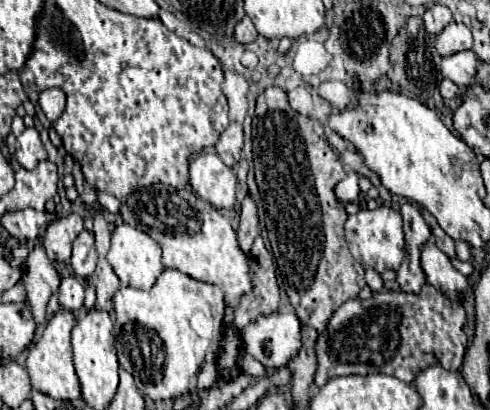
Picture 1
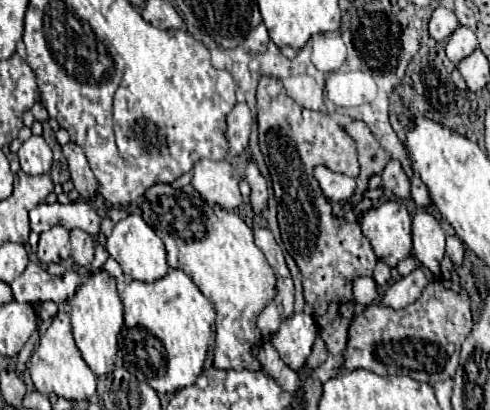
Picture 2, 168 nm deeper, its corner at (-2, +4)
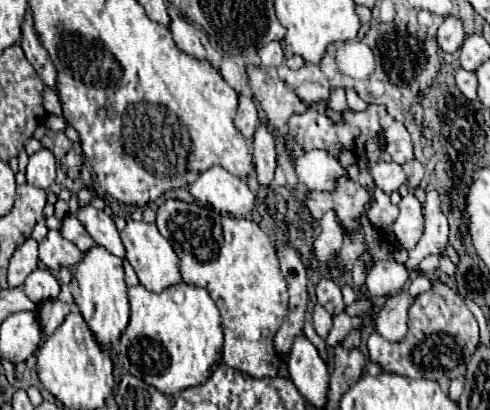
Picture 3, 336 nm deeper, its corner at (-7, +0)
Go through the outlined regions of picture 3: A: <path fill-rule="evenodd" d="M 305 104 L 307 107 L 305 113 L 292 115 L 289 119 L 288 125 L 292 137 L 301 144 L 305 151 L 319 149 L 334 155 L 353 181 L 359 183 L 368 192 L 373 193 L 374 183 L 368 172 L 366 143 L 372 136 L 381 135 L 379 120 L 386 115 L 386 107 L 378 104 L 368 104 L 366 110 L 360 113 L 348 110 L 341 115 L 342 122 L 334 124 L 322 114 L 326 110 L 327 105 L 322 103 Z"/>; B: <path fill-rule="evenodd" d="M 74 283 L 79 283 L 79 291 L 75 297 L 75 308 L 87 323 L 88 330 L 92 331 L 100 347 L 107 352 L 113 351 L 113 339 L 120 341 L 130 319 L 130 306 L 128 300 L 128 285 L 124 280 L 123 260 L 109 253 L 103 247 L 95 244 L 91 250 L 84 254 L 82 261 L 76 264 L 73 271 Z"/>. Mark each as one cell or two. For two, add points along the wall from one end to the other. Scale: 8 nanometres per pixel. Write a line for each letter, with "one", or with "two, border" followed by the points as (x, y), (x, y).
A: one
B: one

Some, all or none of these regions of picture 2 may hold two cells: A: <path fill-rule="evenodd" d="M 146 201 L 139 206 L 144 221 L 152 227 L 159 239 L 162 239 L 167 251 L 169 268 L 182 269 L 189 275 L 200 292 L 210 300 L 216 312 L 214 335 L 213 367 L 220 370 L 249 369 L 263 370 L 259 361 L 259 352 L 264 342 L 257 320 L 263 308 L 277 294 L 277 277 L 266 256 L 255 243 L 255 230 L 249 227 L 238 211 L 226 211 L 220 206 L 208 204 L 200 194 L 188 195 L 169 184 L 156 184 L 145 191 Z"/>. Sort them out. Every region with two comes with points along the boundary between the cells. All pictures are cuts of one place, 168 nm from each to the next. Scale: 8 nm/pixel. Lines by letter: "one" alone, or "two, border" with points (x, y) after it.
A: one

